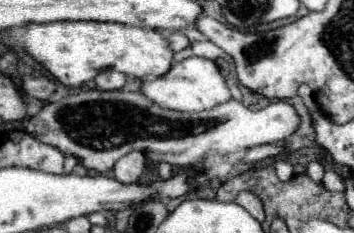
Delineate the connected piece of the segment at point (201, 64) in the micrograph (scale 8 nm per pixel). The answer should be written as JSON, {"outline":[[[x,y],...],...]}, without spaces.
{"outline":[[[196,56],[176,62],[172,70],[162,78],[146,80],[142,84],[142,92],[152,102],[170,110],[180,110],[180,112],[202,112],[230,100],[230,90],[226,88],[226,82],[218,72],[216,62],[206,58],[196,58]]]}

